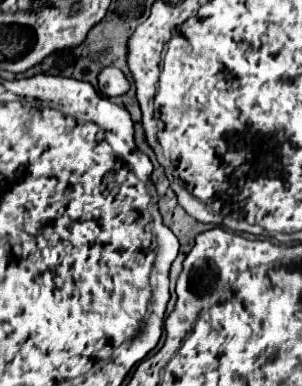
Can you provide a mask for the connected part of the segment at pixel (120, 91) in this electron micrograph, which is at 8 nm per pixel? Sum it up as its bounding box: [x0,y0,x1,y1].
[99,66,131,98]

